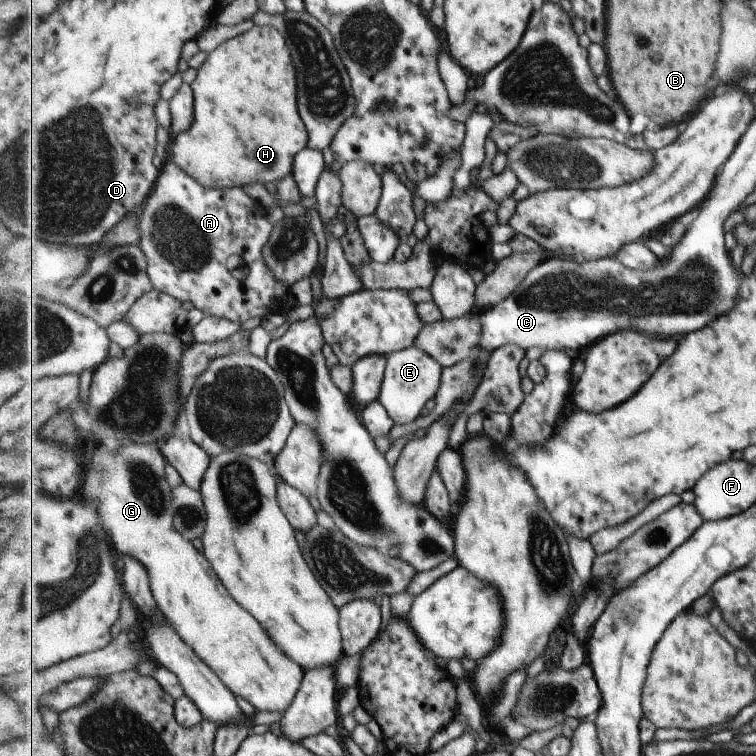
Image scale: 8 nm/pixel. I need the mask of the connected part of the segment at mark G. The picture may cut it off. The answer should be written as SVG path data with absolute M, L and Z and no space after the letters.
M127 441L114 450L109 450L100 444L91 454L93 458L89 458L91 464L85 476L83 494L87 498L99 500L99 522L113 541L113 548L117 554L135 558L141 562L143 568L147 568L155 600L166 620L180 632L181 638L200 655L201 660L207 662L213 672L221 677L225 686L250 703L256 711L286 711L296 699L307 673L297 662L287 658L271 642L261 624L243 606L237 604L237 600L219 580L220 576L215 574L216 569L208 561L204 551L199 552L193 546L193 542L177 530L173 489L165 478L165 466L168 461L159 445Z

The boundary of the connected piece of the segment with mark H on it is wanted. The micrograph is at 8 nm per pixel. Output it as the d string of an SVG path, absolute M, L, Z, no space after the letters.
M255 25L251 30L239 34L225 44L221 44L217 50L208 53L206 61L197 69L196 79L191 84L194 90L195 122L187 132L174 137L171 144L172 152L168 159L177 162L179 168L183 168L189 176L207 188L245 187L253 183L276 184L281 178L291 175L297 155L309 147L309 131L305 126L304 117L299 114L299 108L297 108L297 80L295 80L297 76L295 76L295 66L291 62L291 52L287 46L291 48L287 38L277 28L270 25Z

